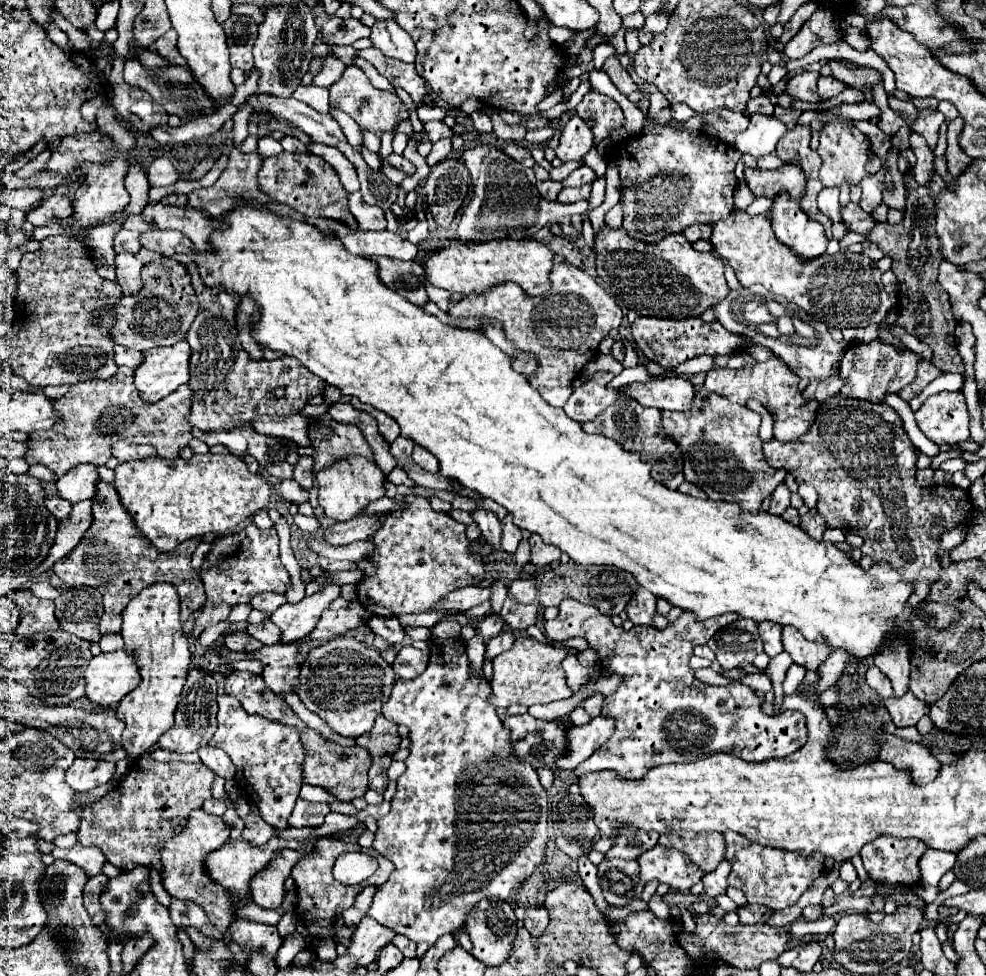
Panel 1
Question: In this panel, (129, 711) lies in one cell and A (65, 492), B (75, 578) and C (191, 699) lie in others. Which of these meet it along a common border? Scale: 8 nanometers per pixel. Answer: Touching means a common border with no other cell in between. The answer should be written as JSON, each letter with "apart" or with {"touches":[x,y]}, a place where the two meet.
{"A":"apart","B":{"touches":[145,588]},"C":{"touches":[175,707]}}

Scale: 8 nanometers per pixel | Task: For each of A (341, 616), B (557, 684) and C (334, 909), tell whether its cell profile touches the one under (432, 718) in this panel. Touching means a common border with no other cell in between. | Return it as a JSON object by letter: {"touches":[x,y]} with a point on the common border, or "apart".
{"A":"apart","B":{"touches":[489,695]},"C":{"touches":[391,871]}}

